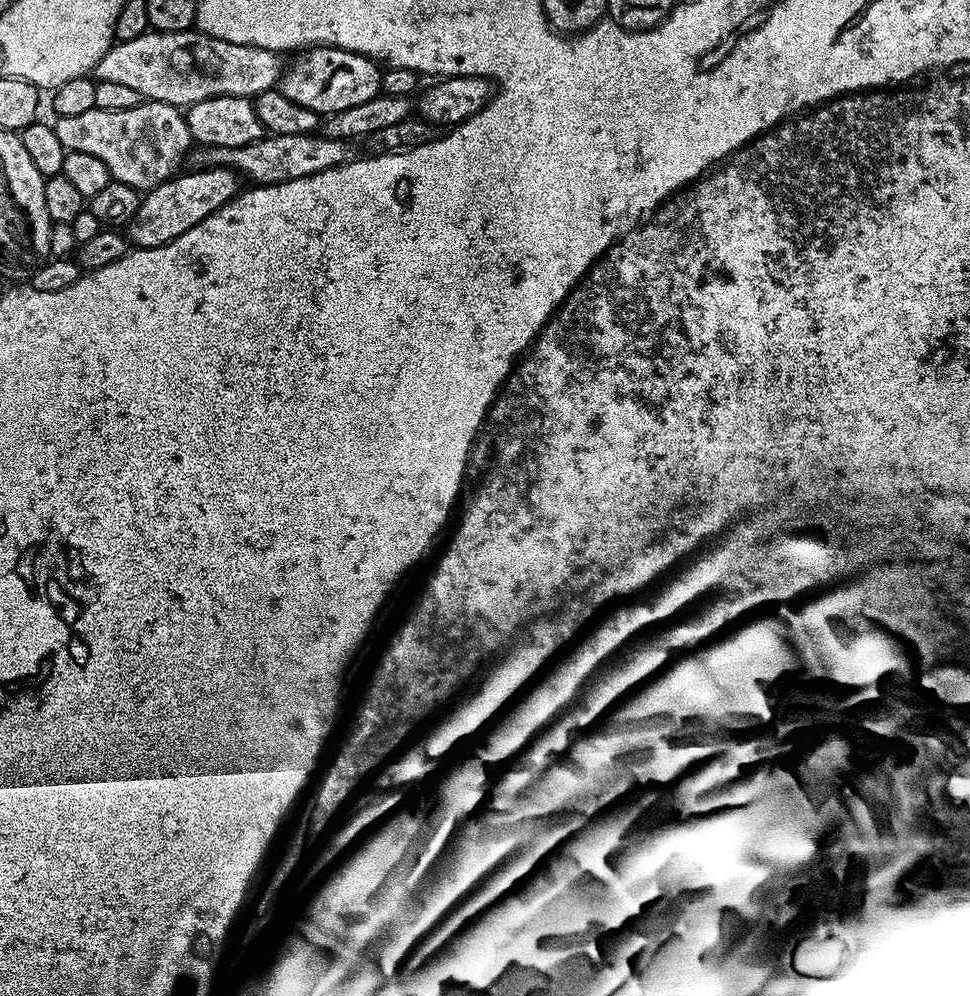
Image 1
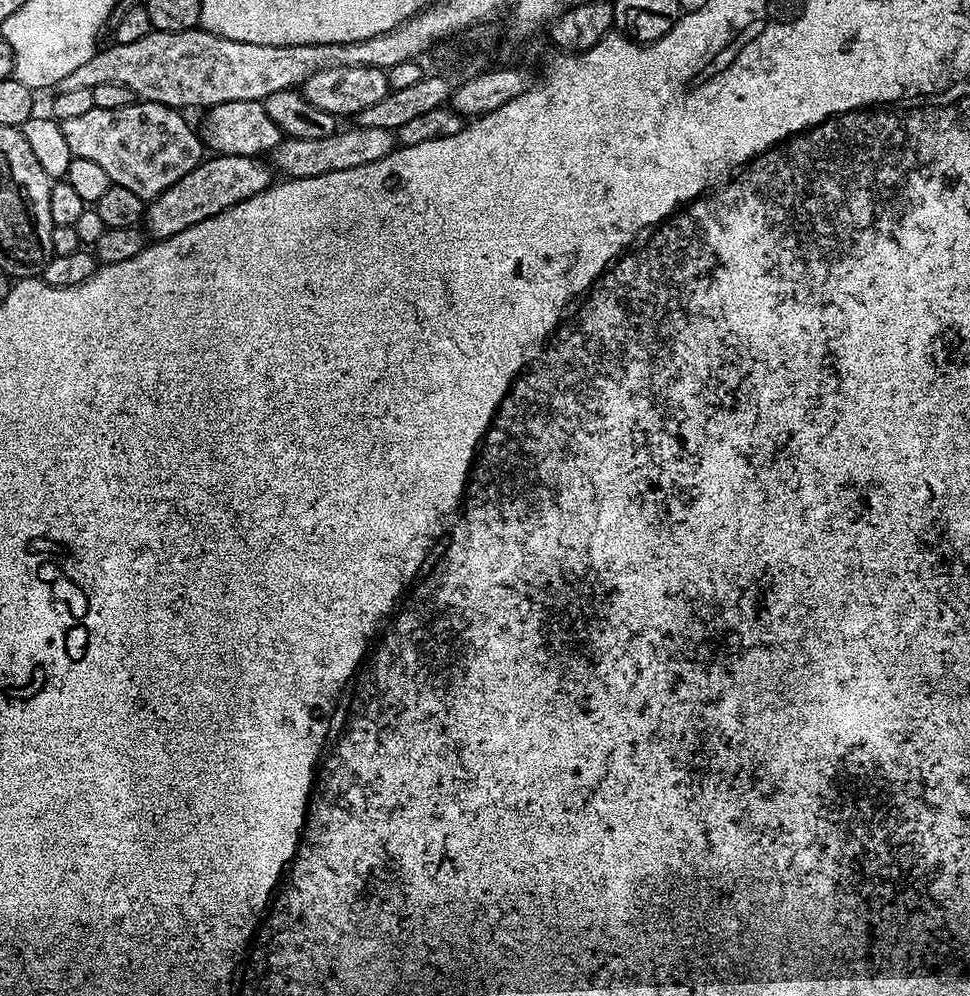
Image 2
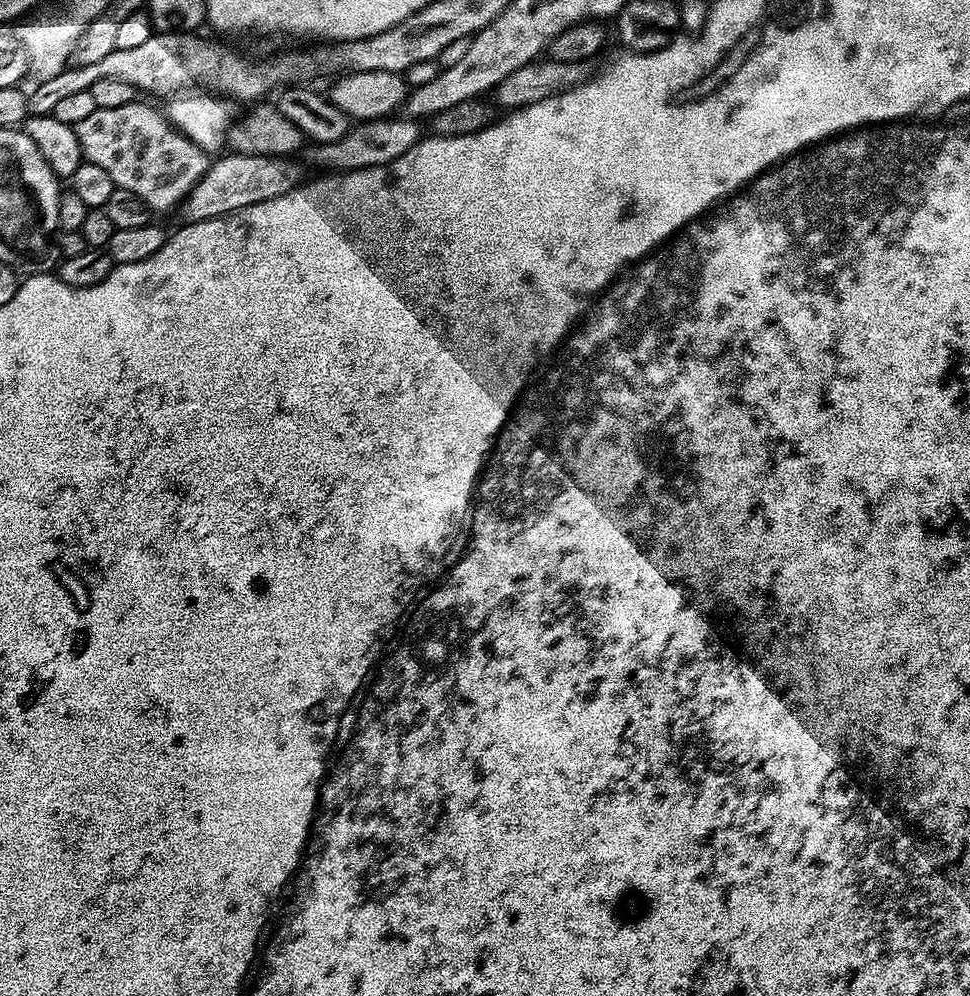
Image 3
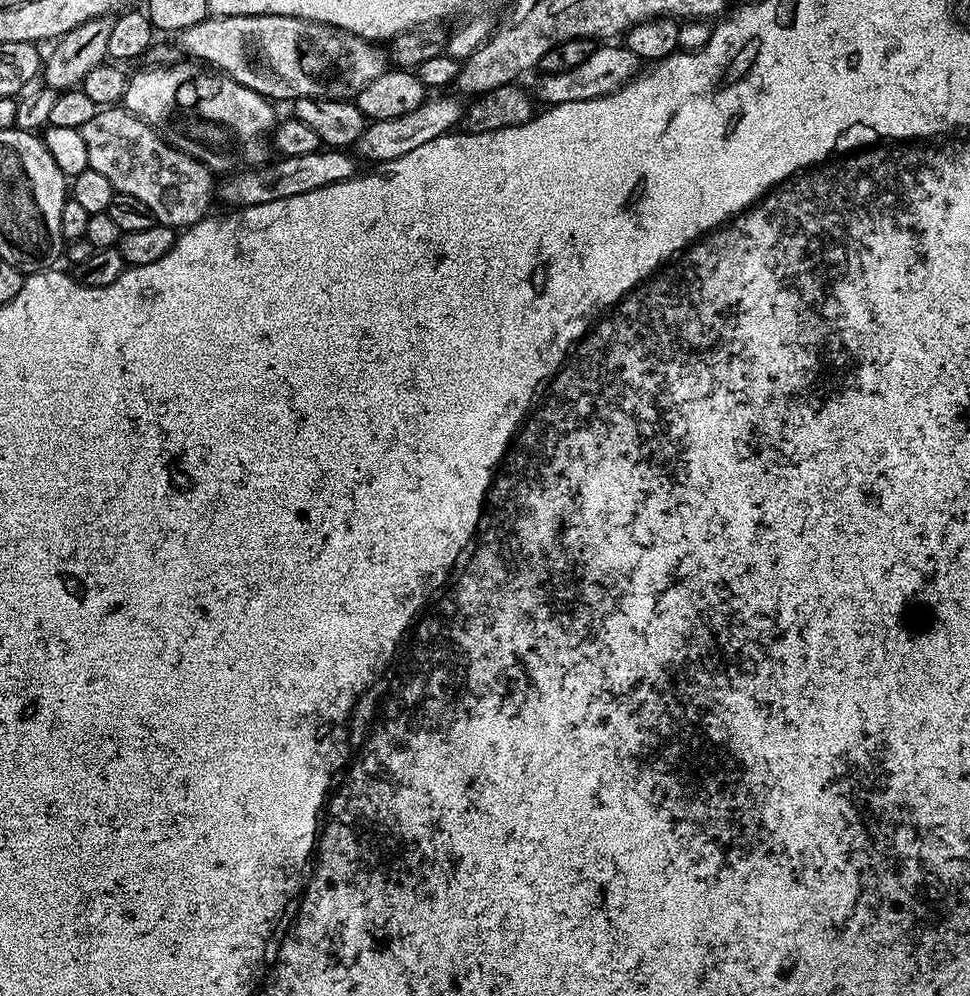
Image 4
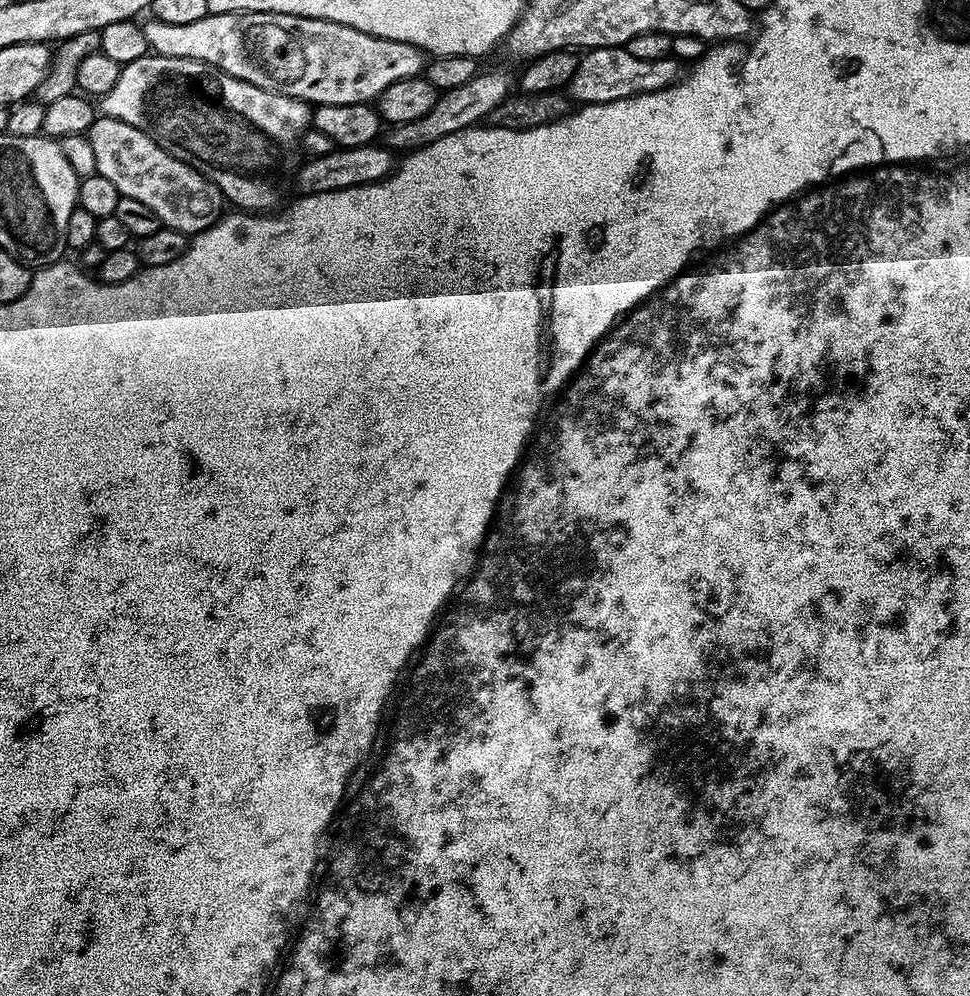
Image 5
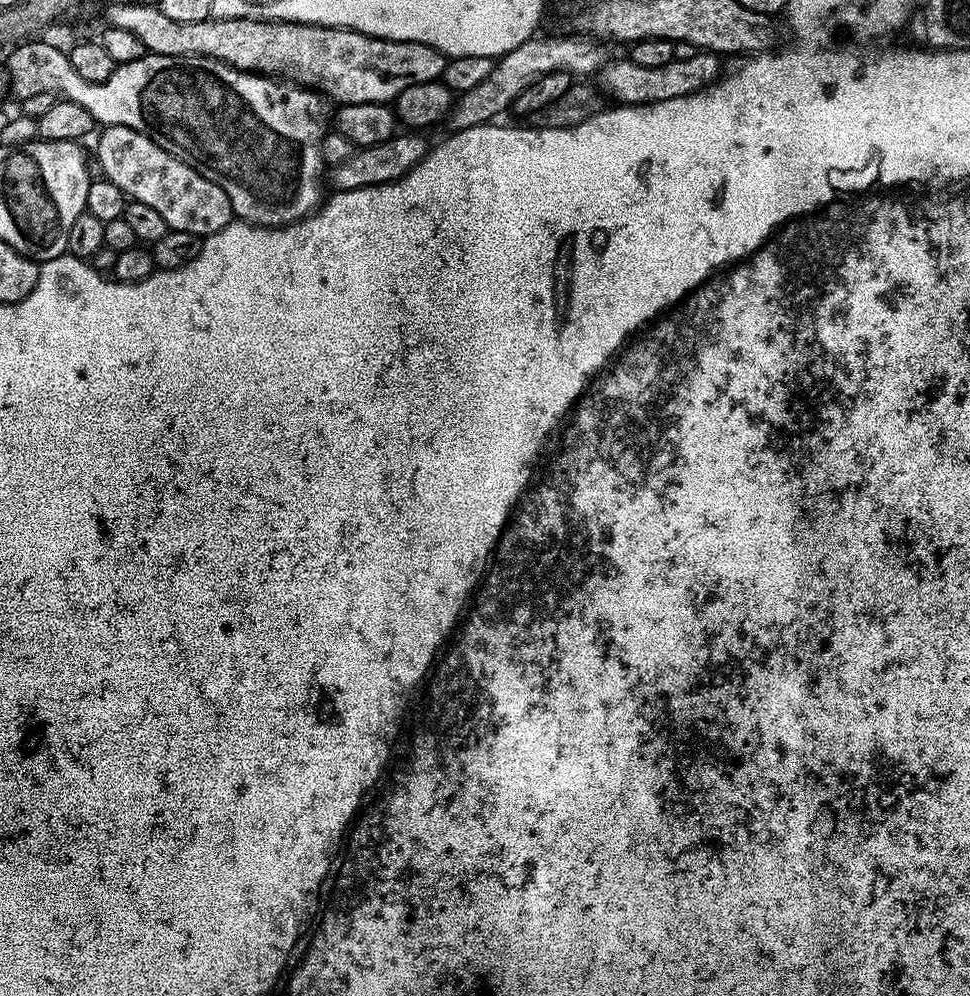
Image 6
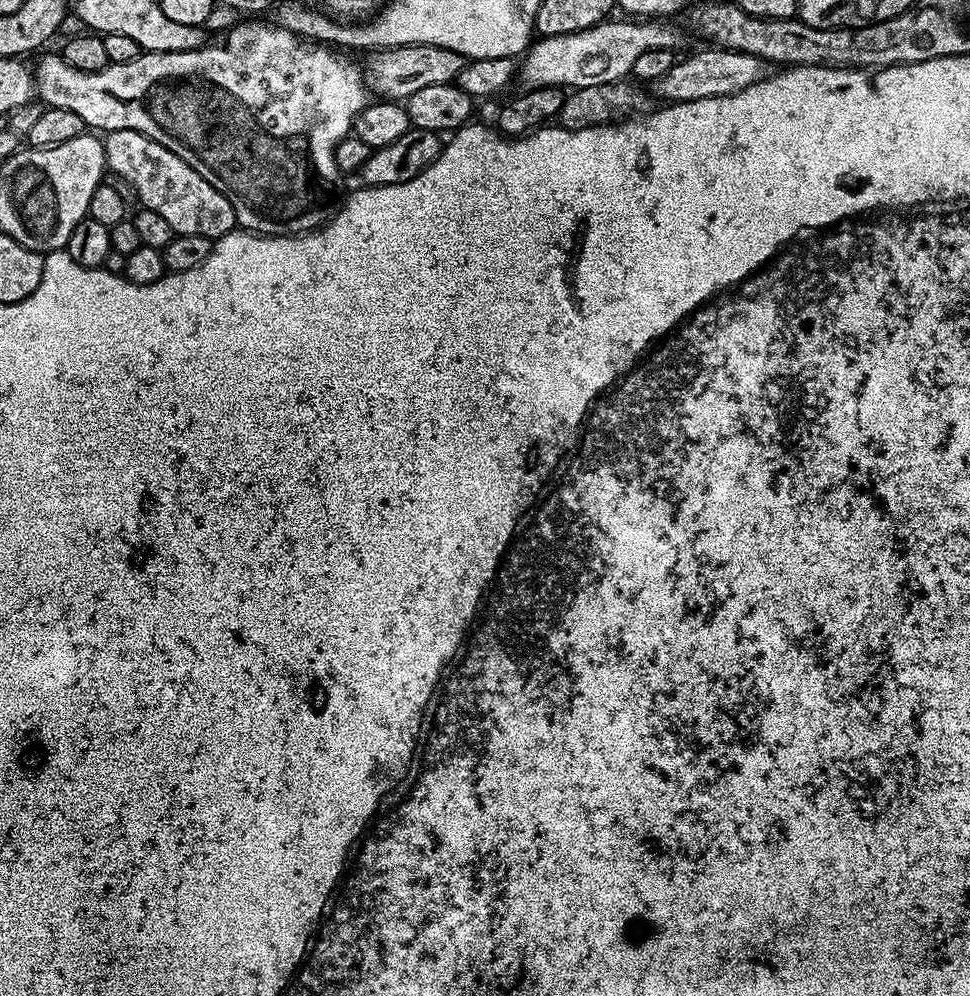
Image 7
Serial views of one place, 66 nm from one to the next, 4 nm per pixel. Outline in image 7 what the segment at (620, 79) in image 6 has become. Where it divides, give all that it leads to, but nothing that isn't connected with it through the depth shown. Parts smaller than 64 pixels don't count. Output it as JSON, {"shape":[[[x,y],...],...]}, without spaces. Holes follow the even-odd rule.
{"shape":[[[707,47],[701,52],[690,53],[685,60],[677,59],[672,69],[651,81],[651,91],[657,97],[660,95],[664,99],[661,101],[681,104],[682,102],[694,102],[698,98],[732,96],[736,92],[746,90],[746,86],[754,86],[754,82],[769,75],[768,61],[758,58],[754,54],[731,52],[729,48]]]}

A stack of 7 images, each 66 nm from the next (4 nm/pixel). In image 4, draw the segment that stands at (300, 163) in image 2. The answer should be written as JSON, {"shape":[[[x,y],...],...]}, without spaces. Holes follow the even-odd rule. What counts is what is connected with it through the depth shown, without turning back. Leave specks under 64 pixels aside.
{"shape":[[[446,94],[437,95],[440,97],[434,100],[425,99],[424,104],[418,106],[418,110],[410,110],[410,114],[398,114],[398,118],[382,118],[365,123],[362,138],[358,138],[354,145],[355,155],[361,161],[369,160],[372,163],[369,165],[383,166],[394,158],[402,158],[402,154],[410,154],[410,150],[418,146],[426,146],[426,142],[434,142],[434,138],[449,135],[464,116],[465,105],[460,104],[459,95],[442,95]]]}

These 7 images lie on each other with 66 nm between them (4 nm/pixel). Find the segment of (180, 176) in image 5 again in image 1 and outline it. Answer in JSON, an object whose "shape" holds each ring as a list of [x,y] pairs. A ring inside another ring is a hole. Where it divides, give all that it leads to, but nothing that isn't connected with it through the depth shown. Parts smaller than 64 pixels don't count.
{"shape":[[[144,100],[130,110],[102,110],[94,107],[71,118],[56,116],[54,127],[65,152],[94,154],[106,166],[113,180],[137,190],[166,182],[181,171],[180,163],[194,141],[184,121],[185,113],[166,102]]]}

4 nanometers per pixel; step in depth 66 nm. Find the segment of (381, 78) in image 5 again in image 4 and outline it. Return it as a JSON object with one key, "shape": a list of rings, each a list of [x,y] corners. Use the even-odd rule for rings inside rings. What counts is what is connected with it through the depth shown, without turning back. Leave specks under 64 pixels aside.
{"shape":[[[209,15],[198,26],[179,32],[178,40],[185,57],[219,70],[273,102],[294,102],[300,96],[352,98],[386,71],[383,47],[341,28],[297,16]]]}

